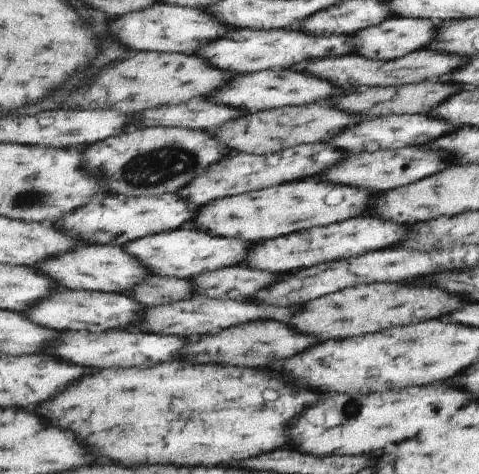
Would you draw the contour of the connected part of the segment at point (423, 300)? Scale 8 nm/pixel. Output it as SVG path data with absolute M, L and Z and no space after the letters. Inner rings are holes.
M372 283L372 285L356 285L350 289L342 289L334 295L322 297L306 303L302 311L288 319L288 325L298 329L300 333L314 335L316 339L344 339L352 335L374 333L394 325L410 325L426 319L436 319L452 309L460 307L460 301L454 295L438 291L434 287L406 287L400 283ZM366 311L366 313L364 313Z

